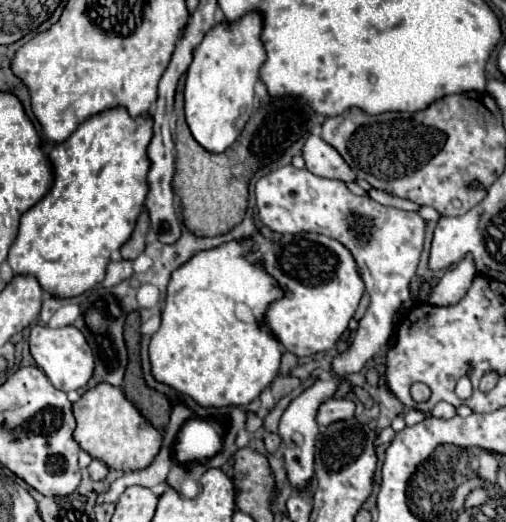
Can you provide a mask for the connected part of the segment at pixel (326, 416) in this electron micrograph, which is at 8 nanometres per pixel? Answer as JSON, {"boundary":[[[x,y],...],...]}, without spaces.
{"boundary":[[[327,399],[321,403],[317,411],[317,425],[327,427],[329,423],[335,421],[345,421],[351,419],[355,413],[355,403],[347,399]]]}

